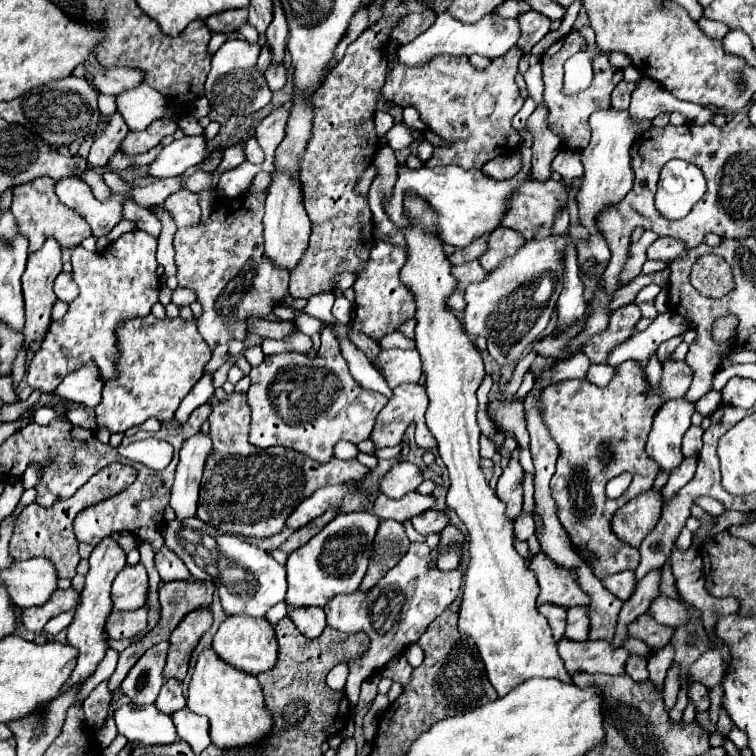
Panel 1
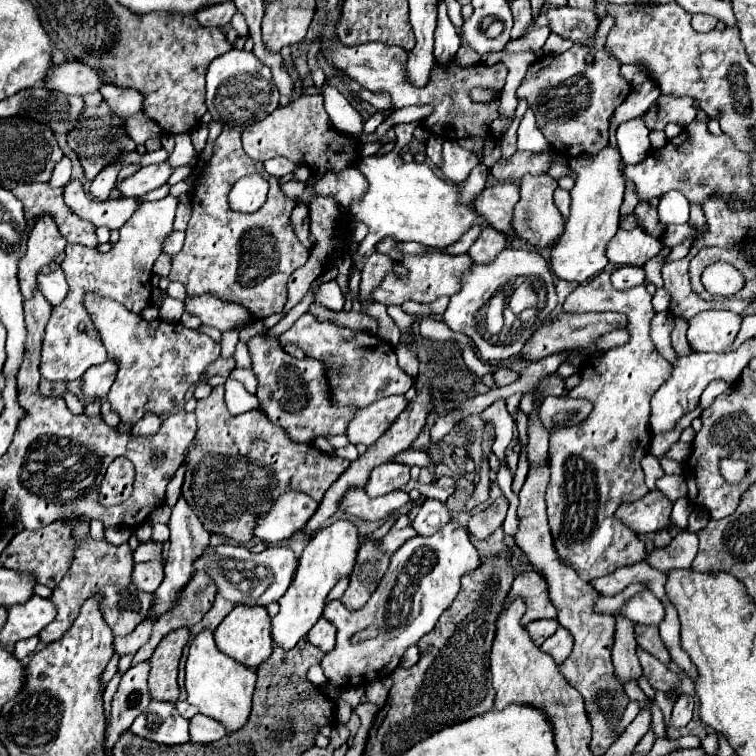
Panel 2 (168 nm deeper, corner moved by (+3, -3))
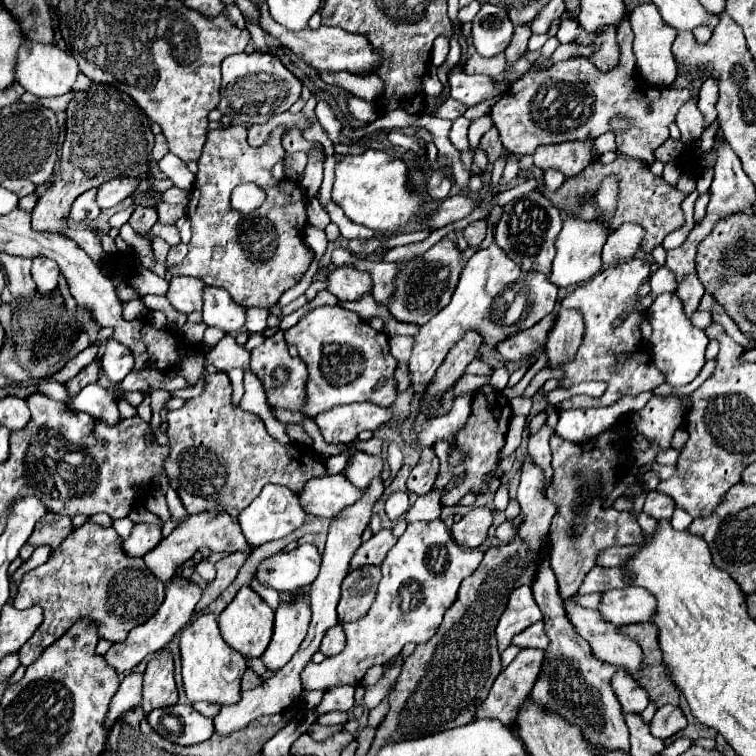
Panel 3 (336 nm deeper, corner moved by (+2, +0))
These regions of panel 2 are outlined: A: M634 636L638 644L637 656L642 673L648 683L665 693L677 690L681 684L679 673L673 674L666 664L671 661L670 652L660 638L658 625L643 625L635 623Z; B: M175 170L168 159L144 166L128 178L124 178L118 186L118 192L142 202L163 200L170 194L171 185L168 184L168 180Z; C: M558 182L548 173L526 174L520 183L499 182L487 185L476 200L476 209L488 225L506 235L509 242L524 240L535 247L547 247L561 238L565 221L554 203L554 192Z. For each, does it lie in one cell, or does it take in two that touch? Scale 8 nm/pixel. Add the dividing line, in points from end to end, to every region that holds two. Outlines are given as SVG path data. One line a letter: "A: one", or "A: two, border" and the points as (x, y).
A: two, border (638, 648), (641, 647), (651, 653), (665, 665)
B: two, border (167, 182), (147, 191), (138, 198)
C: two, border (519, 184), (519, 199), (514, 205), (511, 228), (520, 238)

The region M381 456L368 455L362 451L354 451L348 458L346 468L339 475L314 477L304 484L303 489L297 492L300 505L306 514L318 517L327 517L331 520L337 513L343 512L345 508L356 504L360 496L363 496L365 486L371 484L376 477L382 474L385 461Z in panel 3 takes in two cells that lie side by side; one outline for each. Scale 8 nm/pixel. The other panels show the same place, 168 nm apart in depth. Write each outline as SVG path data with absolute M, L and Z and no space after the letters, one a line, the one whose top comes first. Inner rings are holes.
M354 451L348 458L346 468L343 470L344 477L349 484L358 489L365 489L376 477L382 474L385 461L381 456L368 455L362 451Z
M341 473L311 478L297 495L306 514L331 520L337 513L356 504L363 493L362 489L349 484Z

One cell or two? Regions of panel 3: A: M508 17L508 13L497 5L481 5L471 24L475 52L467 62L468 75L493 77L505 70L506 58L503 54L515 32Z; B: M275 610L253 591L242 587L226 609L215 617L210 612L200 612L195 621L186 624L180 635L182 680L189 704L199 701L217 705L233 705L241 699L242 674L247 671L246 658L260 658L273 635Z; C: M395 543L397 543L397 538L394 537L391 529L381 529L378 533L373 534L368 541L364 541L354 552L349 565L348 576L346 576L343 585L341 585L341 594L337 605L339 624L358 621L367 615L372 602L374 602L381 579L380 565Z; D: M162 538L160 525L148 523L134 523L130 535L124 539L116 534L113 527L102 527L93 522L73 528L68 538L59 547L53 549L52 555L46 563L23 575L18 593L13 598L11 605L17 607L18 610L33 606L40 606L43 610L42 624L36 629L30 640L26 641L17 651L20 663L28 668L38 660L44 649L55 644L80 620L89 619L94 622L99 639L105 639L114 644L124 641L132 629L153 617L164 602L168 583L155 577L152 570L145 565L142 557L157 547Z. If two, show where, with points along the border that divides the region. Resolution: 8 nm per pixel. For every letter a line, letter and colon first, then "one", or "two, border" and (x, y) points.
A: two, border (475, 52), (477, 51), (484, 57), (491, 57), (498, 53), (502, 54)
B: two, border (218, 618), (217, 623), (221, 636), (245, 658)
C: two, border (379, 566), (366, 564), (349, 570)
D: two, border (122, 539), (121, 548), (127, 554), (141, 557)

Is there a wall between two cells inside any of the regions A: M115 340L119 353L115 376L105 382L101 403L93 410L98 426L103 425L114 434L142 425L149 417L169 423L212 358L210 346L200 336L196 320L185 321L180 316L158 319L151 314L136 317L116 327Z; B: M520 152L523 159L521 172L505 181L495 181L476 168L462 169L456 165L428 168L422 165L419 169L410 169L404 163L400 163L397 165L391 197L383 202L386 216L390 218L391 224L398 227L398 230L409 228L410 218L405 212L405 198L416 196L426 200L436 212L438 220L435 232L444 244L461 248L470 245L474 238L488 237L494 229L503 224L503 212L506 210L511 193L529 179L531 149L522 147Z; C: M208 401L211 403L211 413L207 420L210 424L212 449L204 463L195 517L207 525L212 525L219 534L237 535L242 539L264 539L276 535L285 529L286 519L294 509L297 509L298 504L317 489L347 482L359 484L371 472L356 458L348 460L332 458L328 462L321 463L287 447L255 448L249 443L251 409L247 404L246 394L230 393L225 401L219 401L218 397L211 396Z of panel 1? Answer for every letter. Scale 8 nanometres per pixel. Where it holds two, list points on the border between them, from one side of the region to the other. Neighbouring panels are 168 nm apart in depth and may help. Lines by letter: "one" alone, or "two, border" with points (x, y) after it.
A: one
B: one
C: one

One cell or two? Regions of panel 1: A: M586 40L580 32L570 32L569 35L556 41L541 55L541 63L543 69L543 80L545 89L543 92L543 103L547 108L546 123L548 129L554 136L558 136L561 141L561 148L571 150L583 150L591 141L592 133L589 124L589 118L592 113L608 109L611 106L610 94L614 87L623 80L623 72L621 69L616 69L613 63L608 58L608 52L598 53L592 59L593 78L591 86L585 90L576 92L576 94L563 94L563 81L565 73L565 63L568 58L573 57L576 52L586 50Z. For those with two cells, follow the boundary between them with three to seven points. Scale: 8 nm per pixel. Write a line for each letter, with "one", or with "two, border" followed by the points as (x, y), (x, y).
A: one

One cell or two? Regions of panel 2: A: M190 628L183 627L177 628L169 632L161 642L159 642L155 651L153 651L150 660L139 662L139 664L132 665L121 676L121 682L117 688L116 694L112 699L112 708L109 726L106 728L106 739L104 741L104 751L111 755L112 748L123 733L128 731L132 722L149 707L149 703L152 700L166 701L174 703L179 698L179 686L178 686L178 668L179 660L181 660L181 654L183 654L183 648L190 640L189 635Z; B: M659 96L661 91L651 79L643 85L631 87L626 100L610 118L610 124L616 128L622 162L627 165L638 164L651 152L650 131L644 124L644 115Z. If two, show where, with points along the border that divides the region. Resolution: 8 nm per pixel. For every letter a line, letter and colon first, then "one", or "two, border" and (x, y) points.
A: two, border (150, 660), (147, 691), (152, 699)
B: two, border (643, 115), (626, 119), (617, 128)

